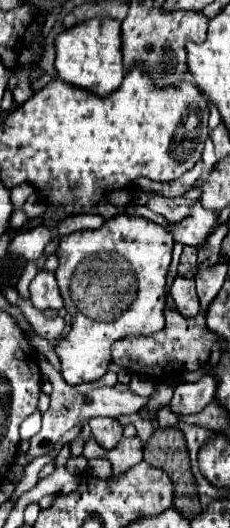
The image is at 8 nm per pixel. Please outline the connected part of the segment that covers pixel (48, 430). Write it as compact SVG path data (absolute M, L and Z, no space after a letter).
M39 354L39 368L41 368L41 374L51 382L53 386L53 392L51 392L51 406L49 410L43 414L43 426L41 430L31 438L31 446L29 450L25 452L27 457L27 464L33 462L35 458L39 456L45 456L49 454L57 440L69 430L73 428L75 424L81 424L93 416L121 416L121 414L137 414L137 410L141 410L145 404L147 404L147 398L145 396L139 396L139 394L133 394L133 392L119 392L117 388L113 386L99 386L99 388L93 388L89 390L87 394L79 394L75 392L65 380L63 376L51 366L51 362L45 358L45 354Z

